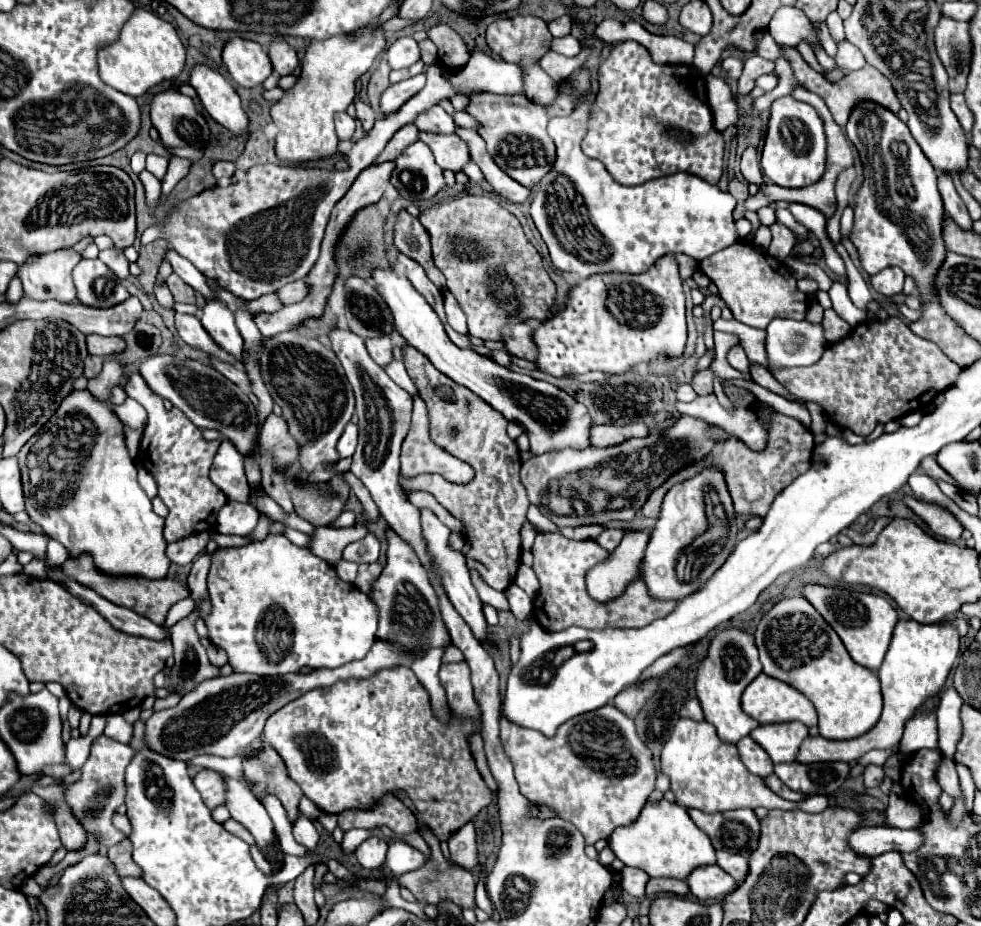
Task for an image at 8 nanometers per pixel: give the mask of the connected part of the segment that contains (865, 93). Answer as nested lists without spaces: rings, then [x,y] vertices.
[[[767,30],[755,32],[753,38],[755,38],[755,50],[753,50],[753,52],[755,52],[757,56],[765,58],[765,60],[771,60],[771,62],[777,62],[779,58],[785,58],[785,60],[791,64],[793,76],[797,78],[797,82],[801,82],[801,86],[803,86],[805,90],[815,92],[817,96],[821,96],[821,98],[825,100],[827,108],[831,110],[835,122],[837,122],[841,128],[845,126],[845,122],[847,122],[847,118],[849,118],[849,110],[853,108],[853,102],[859,102],[861,98],[869,98],[869,100],[873,100],[873,102],[883,104],[885,108],[889,108],[889,110],[893,110],[893,112],[899,112],[899,102],[897,102],[895,90],[893,90],[891,82],[889,82],[877,68],[873,68],[873,66],[867,64],[865,68],[847,74],[849,78],[845,78],[843,82],[831,84],[831,82],[827,82],[819,72],[815,72],[815,70],[801,58],[801,54],[799,54],[799,50],[797,50],[795,46],[777,46],[777,42],[771,38],[771,34],[769,34]]]

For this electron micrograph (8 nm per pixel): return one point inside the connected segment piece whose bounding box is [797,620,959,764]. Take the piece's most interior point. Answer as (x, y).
(920, 657)

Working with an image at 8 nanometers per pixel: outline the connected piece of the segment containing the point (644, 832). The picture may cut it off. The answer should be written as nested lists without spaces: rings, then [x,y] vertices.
[[[667,800],[645,804],[645,808],[641,810],[635,822],[613,830],[609,844],[615,856],[625,866],[641,868],[653,878],[669,876],[677,880],[687,880],[695,868],[717,862],[715,848],[709,836],[695,826],[695,822],[691,820],[685,808],[677,806],[675,802],[667,802]]]

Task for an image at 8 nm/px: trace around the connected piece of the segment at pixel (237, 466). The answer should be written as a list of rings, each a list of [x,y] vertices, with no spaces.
[[[223,440],[217,450],[217,456],[211,466],[211,480],[225,492],[229,500],[245,502],[249,496],[243,458],[241,454],[237,454],[237,448],[229,440]]]

